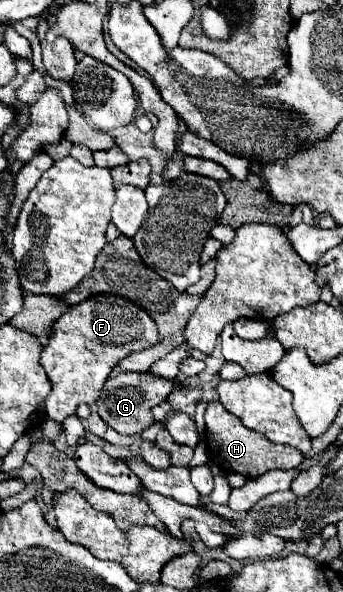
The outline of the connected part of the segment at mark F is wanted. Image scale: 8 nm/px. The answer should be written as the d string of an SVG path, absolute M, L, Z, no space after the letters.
M94 295L78 305L70 305L68 311L56 321L54 333L48 341L48 345L42 351L40 363L46 369L48 379L52 381L52 393L46 397L46 413L50 419L64 423L66 417L76 415L76 409L80 403L96 403L102 391L102 385L106 383L112 367L124 357L134 351L142 351L148 347L154 347L158 343L158 327L154 319L138 305L124 297L116 295Z

